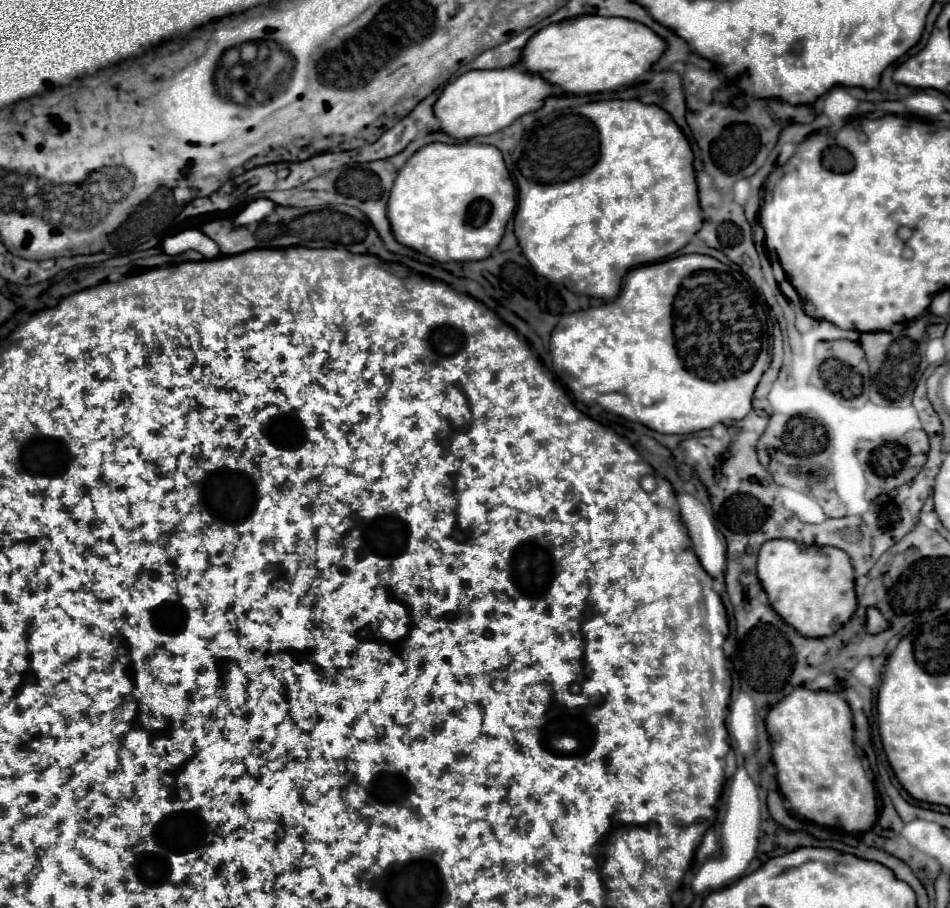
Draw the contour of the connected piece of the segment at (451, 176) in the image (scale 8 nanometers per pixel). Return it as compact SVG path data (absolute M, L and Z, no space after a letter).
M429 143L401 167L389 195L387 215L399 243L435 261L475 261L489 257L497 249L515 205L517 191L497 147L483 143Z

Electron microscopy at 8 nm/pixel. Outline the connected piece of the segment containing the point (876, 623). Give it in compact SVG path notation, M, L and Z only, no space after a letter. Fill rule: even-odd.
M867 609L867 623L865 623L867 633L877 635L877 633L885 631L885 627L887 627L887 625L889 625L889 623L885 621L885 617L883 617L877 609Z

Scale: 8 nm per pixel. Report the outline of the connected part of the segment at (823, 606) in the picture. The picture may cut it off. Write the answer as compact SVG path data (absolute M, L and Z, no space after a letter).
M789 539L765 541L759 551L757 575L771 607L801 635L833 635L855 611L855 571L849 555L837 547L801 545Z

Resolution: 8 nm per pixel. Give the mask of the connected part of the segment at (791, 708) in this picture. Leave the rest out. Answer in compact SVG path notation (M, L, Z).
M797 685L789 695L779 699L765 717L765 727L771 741L771 755L777 769L777 783L783 797L791 803L791 809L809 821L829 827L841 827L845 831L865 833L877 819L875 787L867 779L861 759L853 745L853 717L847 701L839 693L813 691L805 685Z

